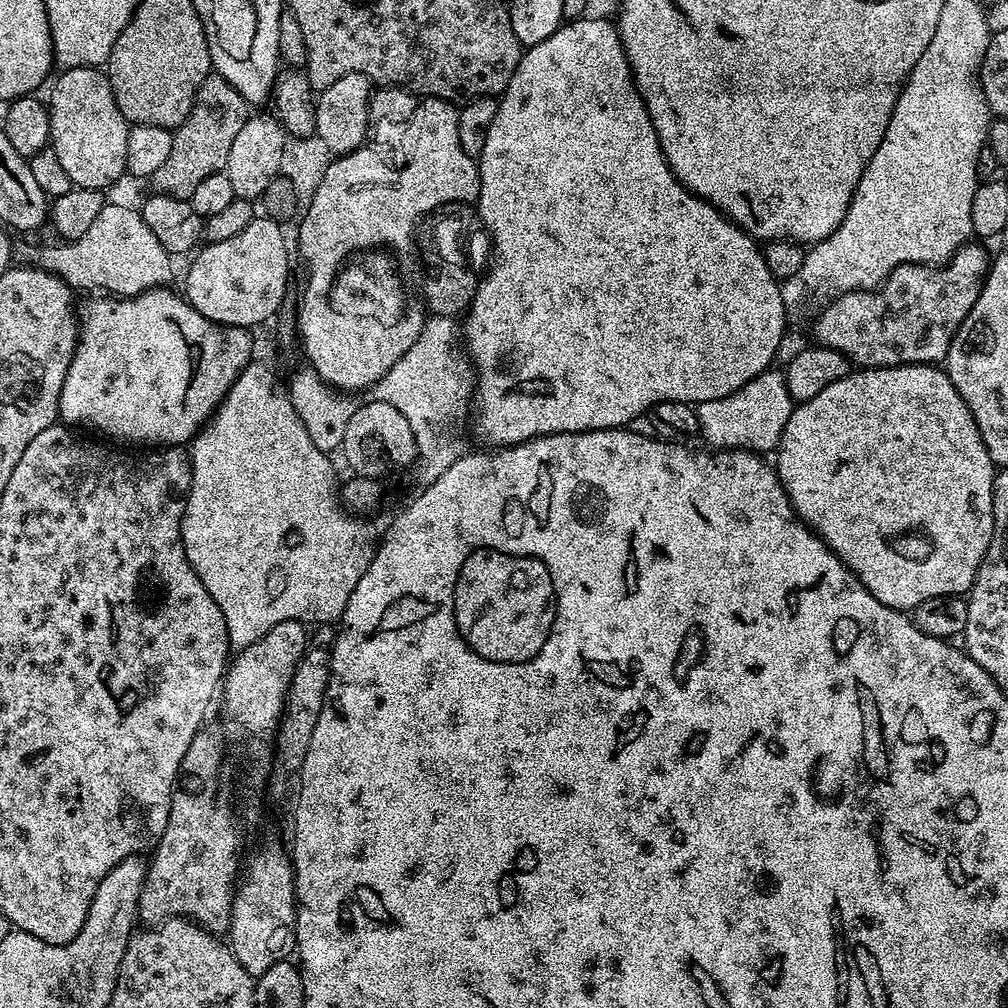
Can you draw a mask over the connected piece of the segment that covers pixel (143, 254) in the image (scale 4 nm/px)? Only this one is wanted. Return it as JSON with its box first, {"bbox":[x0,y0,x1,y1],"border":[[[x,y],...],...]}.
{"bbox":[13,203,172,298],"border":[[[105,203],[82,238],[57,245],[46,246],[41,250],[32,244],[17,243],[13,247],[13,257],[19,263],[54,273],[74,290],[100,288],[96,290],[120,298],[137,296],[147,289],[165,287],[172,282],[172,256],[158,242],[135,207],[132,209],[122,204]]]}

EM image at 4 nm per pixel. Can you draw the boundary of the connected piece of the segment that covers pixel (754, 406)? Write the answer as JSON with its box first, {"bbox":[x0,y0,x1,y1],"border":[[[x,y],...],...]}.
{"bbox":[695,368,795,454],"border":[[[771,368],[756,375],[732,395],[695,405],[696,416],[699,418],[699,435],[709,443],[709,447],[716,450],[766,454],[779,445],[782,430],[785,429],[795,405],[786,389],[783,371]]]}

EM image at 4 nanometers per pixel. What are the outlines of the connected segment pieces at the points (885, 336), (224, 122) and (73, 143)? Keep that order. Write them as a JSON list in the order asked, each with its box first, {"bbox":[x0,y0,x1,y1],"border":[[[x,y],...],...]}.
[{"bbox":[812,242,990,368],"border":[[[969,242],[960,248],[951,256],[948,263],[939,266],[930,264],[903,264],[885,278],[884,283],[875,290],[861,290],[859,292],[841,292],[835,298],[829,299],[828,304],[820,312],[820,317],[816,320],[812,332],[816,335],[815,343],[821,348],[833,348],[841,352],[849,362],[860,368],[897,368],[903,364],[935,364],[939,365],[941,361],[948,355],[948,347],[954,338],[954,334],[958,330],[958,326],[966,318],[966,314],[970,314],[970,306],[974,306],[974,302],[978,302],[978,294],[984,285],[984,277],[988,275],[990,267],[990,252],[987,252],[982,245],[976,244],[980,242]]]},{"bbox":[151,74,250,200],"border":[[[209,74],[198,90],[186,122],[182,122],[172,132],[170,158],[166,158],[164,165],[151,176],[152,188],[157,193],[188,200],[194,194],[194,189],[202,183],[202,178],[224,171],[234,137],[249,118],[250,106],[242,98],[242,94],[238,94],[238,90],[234,90],[234,86],[226,82],[226,78]]]},{"bbox":[46,67,130,190],"border":[[[99,67],[66,68],[59,74],[60,77],[57,75],[51,81],[52,93],[46,96],[50,114],[50,146],[75,187],[106,190],[127,171],[130,125],[118,110],[108,77]]]}]

